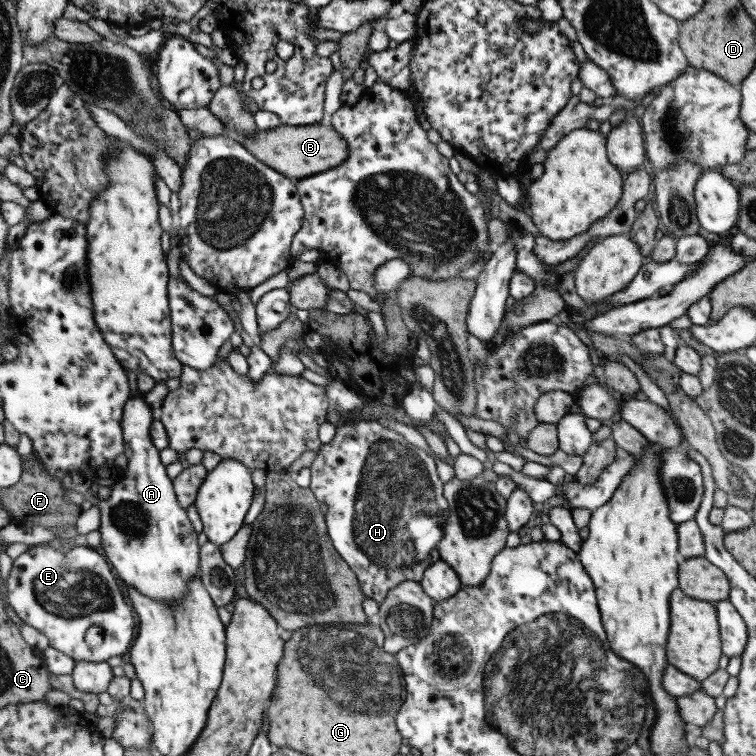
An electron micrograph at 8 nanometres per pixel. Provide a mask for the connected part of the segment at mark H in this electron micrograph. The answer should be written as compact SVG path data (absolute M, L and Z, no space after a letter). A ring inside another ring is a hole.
M359 420L352 423L345 423L335 429L333 439L326 444L321 444L317 450L316 457L309 466L310 468L310 483L308 489L313 493L313 497L321 506L325 506L324 521L326 524L327 537L331 547L338 552L340 558L348 565L348 568L356 577L357 583L360 584L360 589L365 597L375 600L379 605L382 603L384 596L399 583L404 581L412 581L420 583L423 572L435 562L440 560L437 550L437 542L441 542L441 520L447 518L447 502L442 496L442 483L435 472L435 465L433 459L414 445L407 444L402 436L395 433L392 429L381 426L377 421Z

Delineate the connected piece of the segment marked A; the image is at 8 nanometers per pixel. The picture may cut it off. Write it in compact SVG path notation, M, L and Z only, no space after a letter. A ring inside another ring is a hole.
M138 392L137 395L127 399L122 406L120 427L124 446L123 456L127 458L127 465L118 471L119 479L112 484L109 498L101 500L93 497L90 494L91 480L79 476L77 472L68 472L60 482L64 490L80 493L85 501L97 507L99 511L98 532L99 539L101 539L100 552L120 584L127 584L154 601L163 601L166 605L178 605L189 580L198 574L199 546L196 533L186 518L185 510L177 504L172 482L165 475L165 467L159 461L159 450L151 444L149 425L155 419L157 412L145 404L143 397L143 393Z

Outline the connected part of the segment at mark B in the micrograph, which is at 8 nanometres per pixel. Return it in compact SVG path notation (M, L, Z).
M320 123L303 126L280 124L271 130L255 131L252 137L244 138L240 143L259 162L292 180L330 170L349 156L348 145L332 125Z

